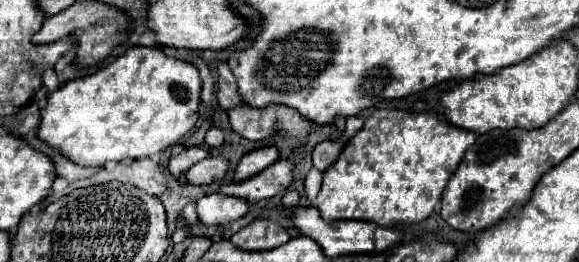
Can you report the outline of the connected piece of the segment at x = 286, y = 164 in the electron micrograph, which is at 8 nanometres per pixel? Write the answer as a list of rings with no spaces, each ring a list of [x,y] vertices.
[[[278,158],[258,176],[252,176],[240,184],[226,184],[220,188],[220,192],[242,198],[246,202],[260,202],[286,192],[292,182],[292,174],[294,174],[294,162],[290,158]]]

